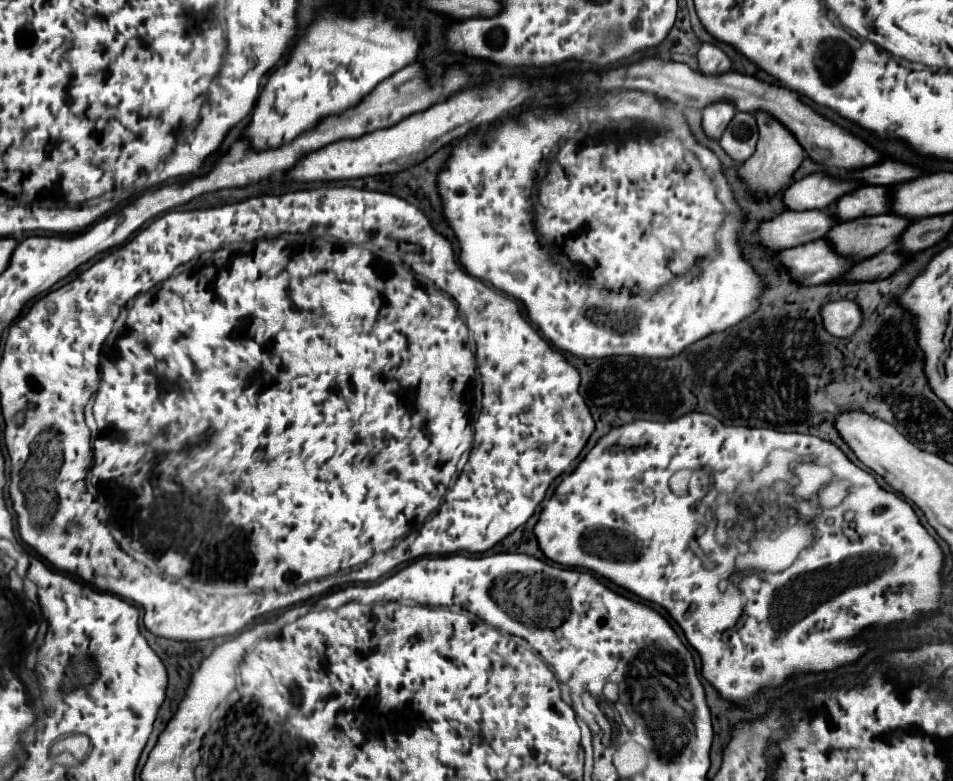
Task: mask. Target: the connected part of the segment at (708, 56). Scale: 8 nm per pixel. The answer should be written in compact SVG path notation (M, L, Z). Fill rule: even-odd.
M701 44L699 52L697 52L697 62L699 62L699 70L701 74L725 74L731 70L731 60L727 58L727 54L713 46L713 44Z

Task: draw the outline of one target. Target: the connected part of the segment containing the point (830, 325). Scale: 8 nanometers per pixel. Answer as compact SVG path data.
M851 300L829 302L821 308L823 328L837 338L851 336L861 324L861 308Z

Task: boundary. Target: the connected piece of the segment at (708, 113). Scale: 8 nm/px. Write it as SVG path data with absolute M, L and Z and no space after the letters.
M717 102L717 104L711 104L703 110L703 120L701 120L701 126L703 126L703 132L713 138L713 140L719 140L719 136L725 132L727 124L731 122L735 114L735 108L733 104L729 102Z

